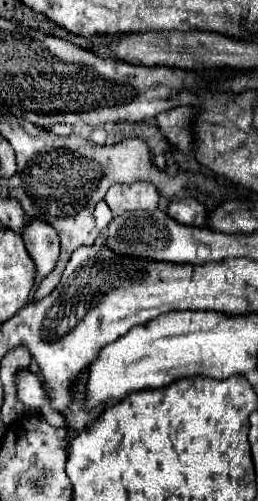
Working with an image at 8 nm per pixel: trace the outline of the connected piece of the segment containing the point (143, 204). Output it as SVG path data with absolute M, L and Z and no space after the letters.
M112 184L106 192L106 204L114 216L122 216L124 212L136 210L156 210L158 208L158 192L154 192L152 184Z

